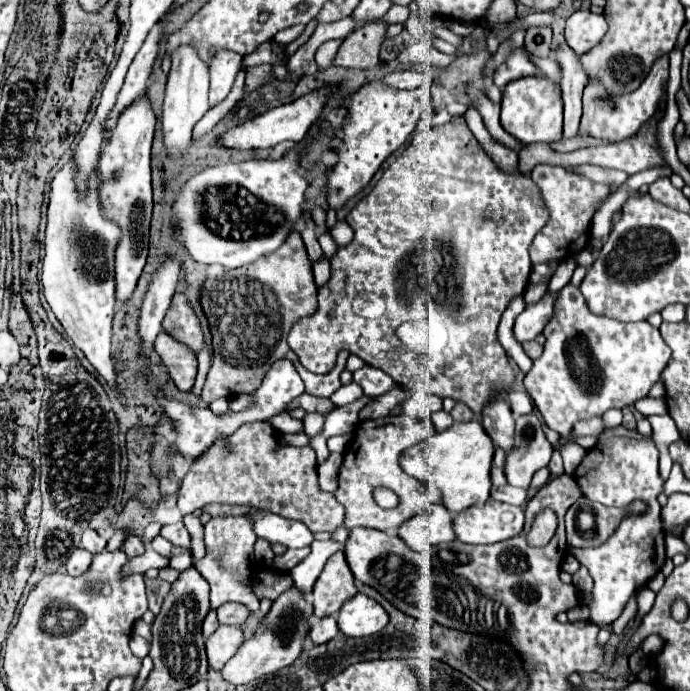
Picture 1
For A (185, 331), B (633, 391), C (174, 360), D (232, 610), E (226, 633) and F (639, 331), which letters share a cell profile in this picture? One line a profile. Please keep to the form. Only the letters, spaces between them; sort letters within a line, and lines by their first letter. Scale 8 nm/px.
A
B F
C
D
E

